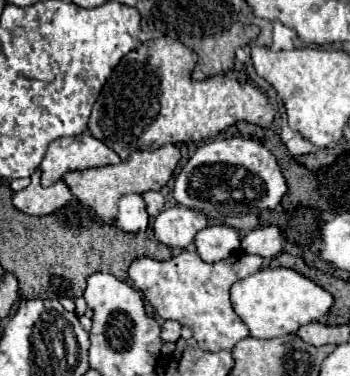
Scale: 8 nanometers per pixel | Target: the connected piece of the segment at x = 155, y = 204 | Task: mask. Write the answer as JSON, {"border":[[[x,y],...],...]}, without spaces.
{"border":[[[148,191],[142,195],[144,201],[146,201],[146,207],[148,207],[148,215],[150,217],[156,217],[162,209],[164,209],[164,197],[162,193],[156,193],[156,191]]]}

